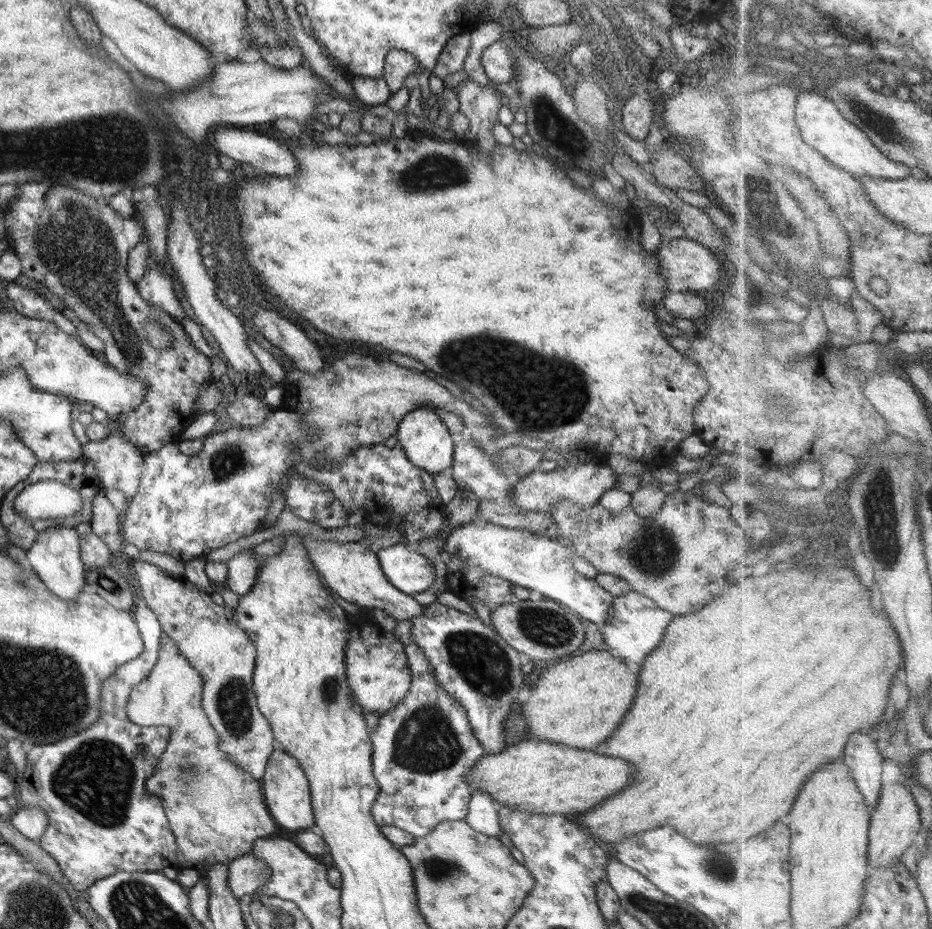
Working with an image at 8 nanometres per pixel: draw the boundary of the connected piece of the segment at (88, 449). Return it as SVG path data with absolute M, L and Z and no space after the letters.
M118 429L100 440L100 442L88 441L83 446L83 456L94 462L95 470L100 476L100 485L104 490L114 488L122 491L129 500L134 498L136 491L140 488L140 477L144 464L140 449L128 441L128 437Z

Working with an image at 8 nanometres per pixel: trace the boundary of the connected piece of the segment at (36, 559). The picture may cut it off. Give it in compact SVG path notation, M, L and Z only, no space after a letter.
M52 527L40 532L38 539L26 551L32 570L46 583L46 587L58 596L59 599L76 599L82 589L88 587L85 582L85 568L80 558L80 534L74 527Z

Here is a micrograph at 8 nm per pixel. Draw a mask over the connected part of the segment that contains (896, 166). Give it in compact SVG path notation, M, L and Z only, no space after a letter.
M809 85L806 94L800 96L798 104L798 122L806 136L806 142L812 147L824 152L826 158L834 160L838 166L850 170L858 178L863 176L879 176L885 179L904 179L912 176L912 167L904 163L892 160L886 153L878 148L878 145L868 136L868 133L838 108L836 102L832 102L825 94L814 92Z

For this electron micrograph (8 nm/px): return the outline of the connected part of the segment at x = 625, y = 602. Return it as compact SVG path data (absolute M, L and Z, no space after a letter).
M630 591L624 596L614 596L612 598L612 615L607 622L597 627L602 633L604 643L608 644L610 650L614 651L616 657L624 661L643 667L645 658L660 644L666 627L674 618L672 612L662 610L651 598Z

